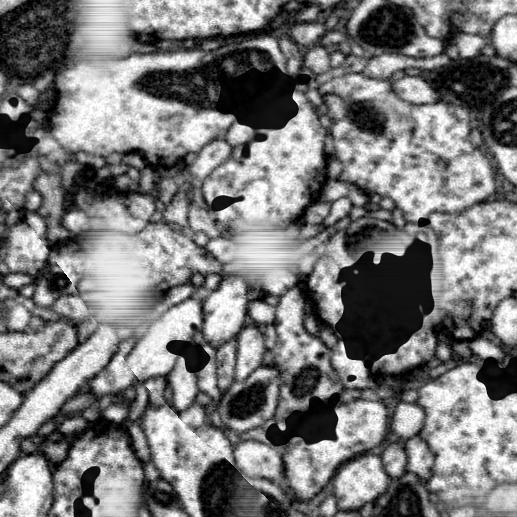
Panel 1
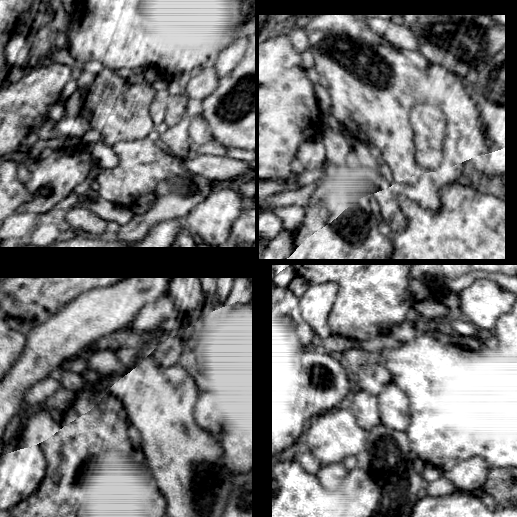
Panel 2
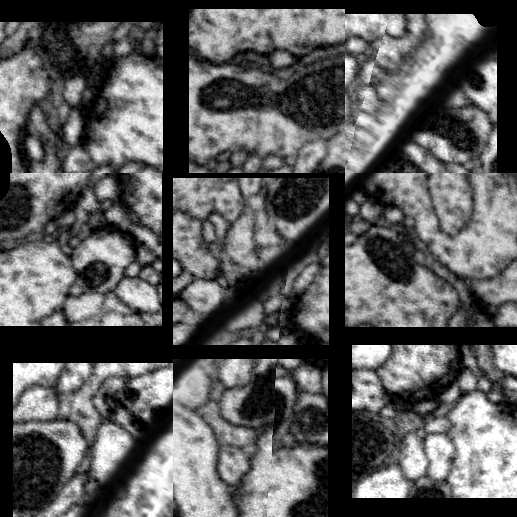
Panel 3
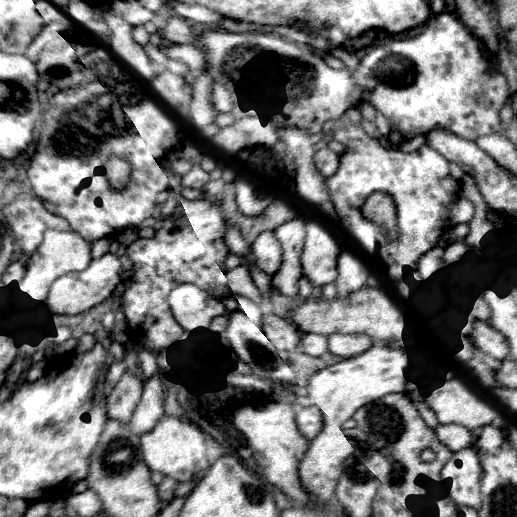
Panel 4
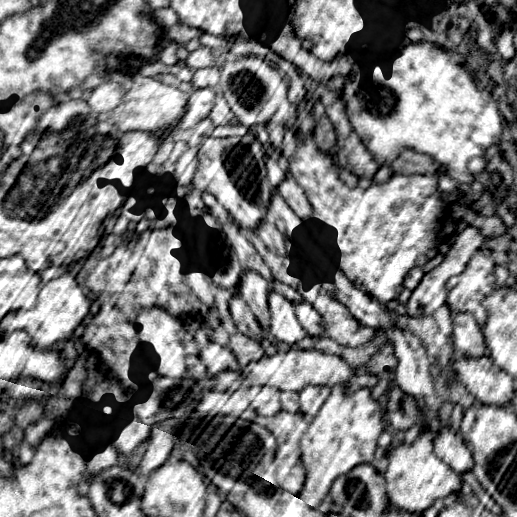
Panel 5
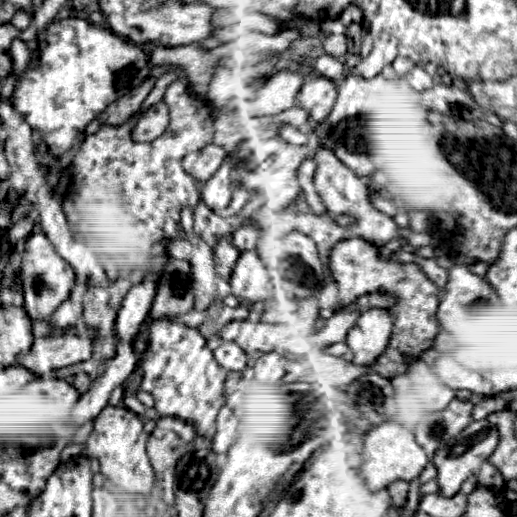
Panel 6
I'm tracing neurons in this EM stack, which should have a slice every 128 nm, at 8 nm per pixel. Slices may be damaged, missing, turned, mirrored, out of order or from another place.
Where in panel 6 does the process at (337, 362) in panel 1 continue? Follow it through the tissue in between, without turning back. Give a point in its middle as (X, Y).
(370, 334)

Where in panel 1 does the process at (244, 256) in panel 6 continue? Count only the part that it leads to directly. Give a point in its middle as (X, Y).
(224, 312)

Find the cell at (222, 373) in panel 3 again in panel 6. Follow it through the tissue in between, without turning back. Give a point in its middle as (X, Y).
(270, 367)

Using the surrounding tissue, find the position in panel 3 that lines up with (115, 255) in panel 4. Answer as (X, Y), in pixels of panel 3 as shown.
(457, 298)

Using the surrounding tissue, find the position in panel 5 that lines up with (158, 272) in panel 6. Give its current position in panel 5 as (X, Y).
(367, 309)

